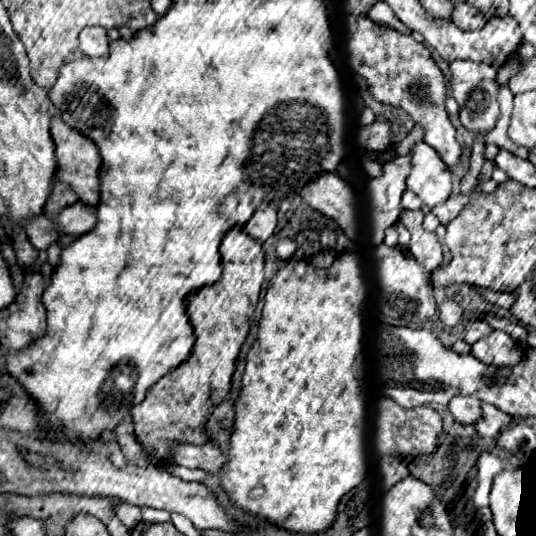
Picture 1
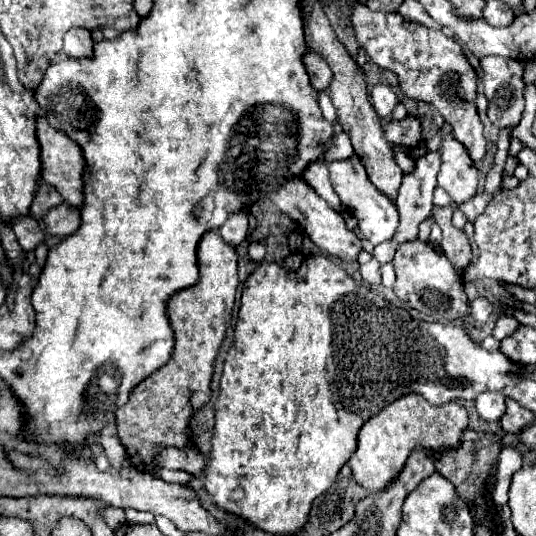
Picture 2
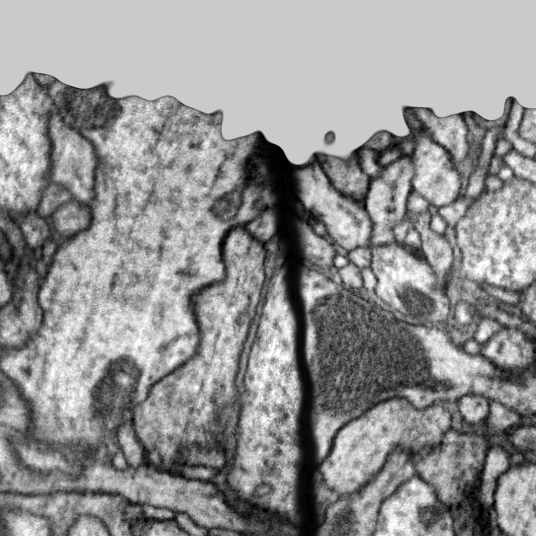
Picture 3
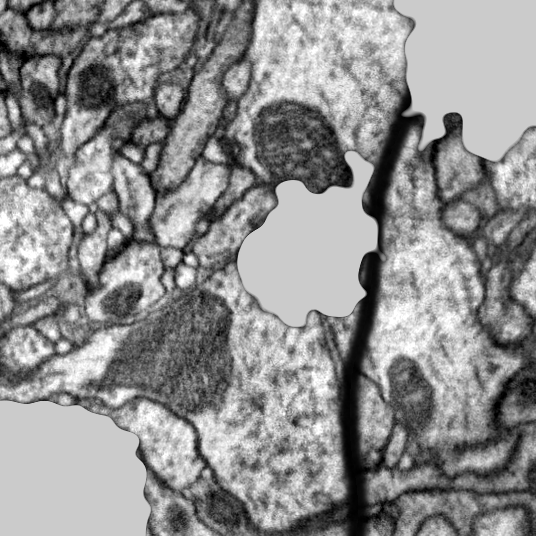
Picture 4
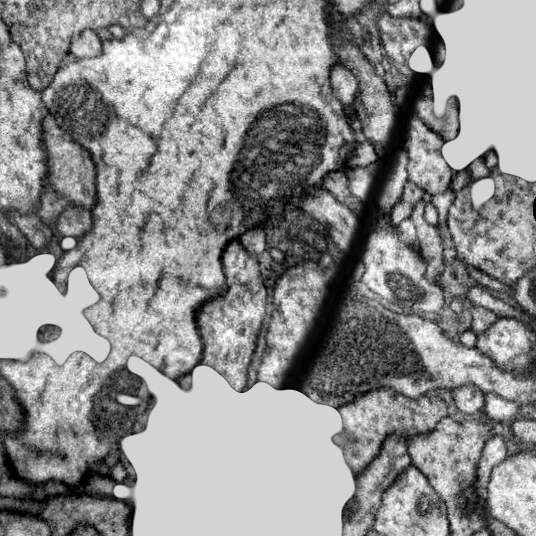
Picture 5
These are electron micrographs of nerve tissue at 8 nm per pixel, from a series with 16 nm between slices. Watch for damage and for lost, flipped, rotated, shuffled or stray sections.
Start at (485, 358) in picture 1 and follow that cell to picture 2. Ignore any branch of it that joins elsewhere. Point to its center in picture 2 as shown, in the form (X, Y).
(527, 347)

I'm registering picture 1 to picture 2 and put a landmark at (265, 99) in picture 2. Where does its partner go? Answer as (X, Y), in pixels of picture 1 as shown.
(289, 96)

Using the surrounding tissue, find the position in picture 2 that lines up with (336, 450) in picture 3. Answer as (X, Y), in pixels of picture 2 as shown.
(361, 446)

